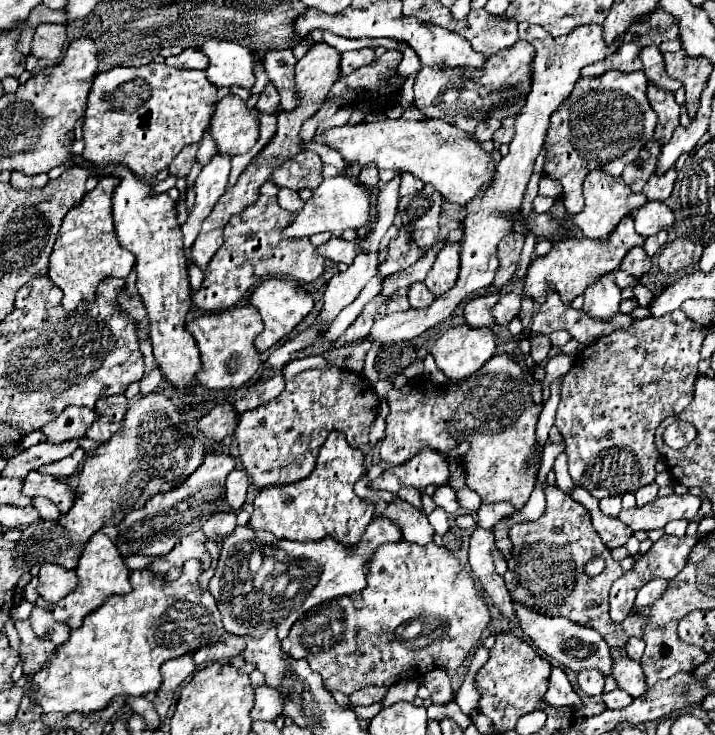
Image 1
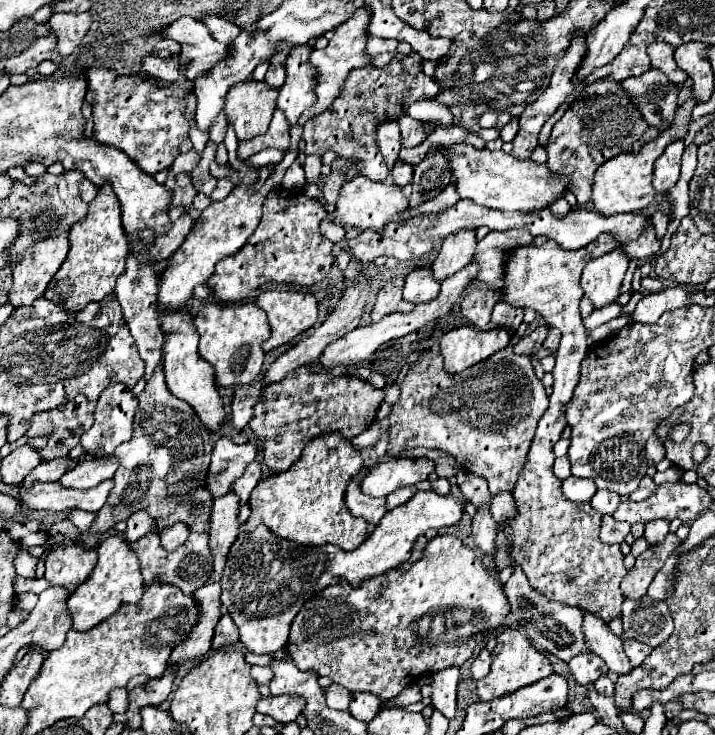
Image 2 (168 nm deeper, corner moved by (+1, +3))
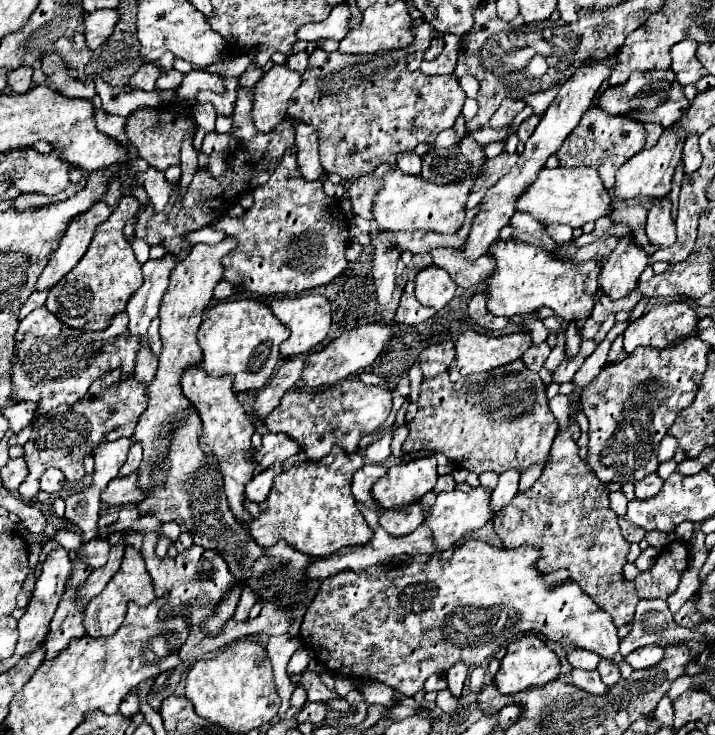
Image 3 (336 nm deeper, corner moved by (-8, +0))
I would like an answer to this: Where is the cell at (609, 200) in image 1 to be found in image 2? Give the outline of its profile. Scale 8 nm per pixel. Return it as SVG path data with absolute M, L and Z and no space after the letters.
M690 95L676 111L676 119L674 123L662 131L656 139L652 139L650 143L646 143L638 153L628 151L628 153L620 153L616 157L612 157L610 161L606 161L604 165L600 165L600 169L596 171L594 177L594 191L592 191L592 201L594 201L594 209L602 215L616 215L616 213L630 213L630 211L640 211L644 207L648 207L652 203L652 199L656 197L656 191L652 187L652 171L654 171L654 163L656 159L664 153L666 145L672 143L674 139L684 139L688 133L688 121L692 115L692 109L696 107L696 97Z

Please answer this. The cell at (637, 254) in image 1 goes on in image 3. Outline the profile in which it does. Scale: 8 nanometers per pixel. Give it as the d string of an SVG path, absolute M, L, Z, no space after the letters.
M663 198L653 204L645 222L647 238L653 246L673 246L675 244L675 224L671 220L671 200Z

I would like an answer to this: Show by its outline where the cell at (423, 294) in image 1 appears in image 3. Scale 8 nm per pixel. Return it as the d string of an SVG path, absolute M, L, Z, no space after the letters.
M437 266L423 268L415 278L415 298L423 306L431 306L435 310L445 308L455 296L455 290L457 286L449 274Z

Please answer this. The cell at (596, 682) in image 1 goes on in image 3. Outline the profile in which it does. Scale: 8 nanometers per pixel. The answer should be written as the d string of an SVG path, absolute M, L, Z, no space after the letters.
M581 648L573 650L567 654L567 660L571 662L573 668L581 668L581 670L595 670L597 664L599 664L599 656L595 652L585 652Z

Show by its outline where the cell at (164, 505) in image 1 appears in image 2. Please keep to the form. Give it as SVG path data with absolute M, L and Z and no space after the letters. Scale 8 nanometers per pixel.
M220 437L214 451L208 473L208 489L212 497L220 497L228 493L232 483L244 473L246 465L252 463L258 455L260 447L252 441L236 445L226 437Z

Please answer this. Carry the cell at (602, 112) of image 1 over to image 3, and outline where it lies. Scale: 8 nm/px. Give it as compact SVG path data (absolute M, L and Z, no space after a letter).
M593 106L585 116L581 118L581 124L569 134L567 144L563 144L557 150L559 166L571 168L571 166L591 166L599 172L605 190L611 190L615 186L615 172L639 150L645 146L645 128L637 120L629 120L629 116L605 116L601 108Z

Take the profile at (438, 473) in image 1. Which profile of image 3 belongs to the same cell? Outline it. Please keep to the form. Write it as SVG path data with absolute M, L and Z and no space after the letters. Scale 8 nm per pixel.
M433 456L417 458L407 464L391 466L389 472L373 484L371 494L381 508L389 510L419 500L425 492L433 490L435 482L437 460Z

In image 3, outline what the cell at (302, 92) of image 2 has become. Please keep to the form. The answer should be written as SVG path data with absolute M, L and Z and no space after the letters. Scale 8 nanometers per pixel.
M315 48L315 52L309 56L309 68L303 72L303 82L301 86L295 90L295 98L289 100L289 108L287 108L287 114L295 120L301 120L305 124L311 124L315 128L319 128L319 158L321 158L321 166L325 168L327 174L339 174L341 178L359 178L363 174L369 174L373 172L379 164L389 164L391 168L395 168L395 158L397 154L403 154L403 152L413 152L415 146L419 142L425 142L425 144L433 144L437 134L451 128L457 120L457 116L461 114L461 108L463 108L463 102L465 102L465 92L463 88L459 86L457 78L455 76L425 76L423 72L415 70L415 72L409 72L405 68L405 50L387 50L387 52L375 52L375 54L369 54L369 56L343 56L339 52L325 52L321 48Z

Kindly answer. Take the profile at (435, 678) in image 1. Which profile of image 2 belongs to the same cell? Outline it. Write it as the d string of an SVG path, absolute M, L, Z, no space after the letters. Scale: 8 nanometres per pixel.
M448 667L432 675L432 705L440 709L448 719L452 719L456 713L458 675L458 667Z

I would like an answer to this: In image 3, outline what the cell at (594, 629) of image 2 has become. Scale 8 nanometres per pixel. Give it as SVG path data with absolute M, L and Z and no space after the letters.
M463 540L449 558L431 558L429 562L417 563L413 562L411 566L399 568L399 566L373 566L369 570L363 572L351 572L351 570L343 570L335 576L329 576L323 580L321 588L317 590L317 596L313 598L313 602L309 604L305 616L303 616L303 624L301 624L301 642L303 646L307 646L309 650L315 652L317 660L327 666L329 660L333 658L333 674L341 674L343 678L351 678L351 680L377 680L383 682L387 686L393 686L395 690L399 690L405 696L413 696L415 692L419 692L425 684L425 680L431 674L441 674L447 672L449 668L453 668L453 664L467 664L467 666L477 666L483 660L491 658L499 648L507 646L507 642L511 638L515 638L517 634L543 634L545 638L557 642L557 640L567 640L567 642L575 642L579 648L597 652L601 658L613 660L619 654L619 636L617 636L617 626L613 624L611 616L601 610L595 600L591 596L587 596L585 592L581 592L579 584L575 582L561 582L559 586L555 586L553 590L545 588L541 582L541 574L535 570L535 562L539 558L537 548L517 548L517 550L505 550L505 548L493 548L491 544L479 542L479 540Z

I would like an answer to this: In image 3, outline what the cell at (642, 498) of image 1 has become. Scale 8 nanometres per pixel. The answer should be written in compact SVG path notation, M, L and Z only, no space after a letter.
M651 474L649 478L645 478L643 482L639 482L635 486L635 498L645 500L645 498L655 496L661 490L661 484L663 484L663 480L659 478L659 474Z

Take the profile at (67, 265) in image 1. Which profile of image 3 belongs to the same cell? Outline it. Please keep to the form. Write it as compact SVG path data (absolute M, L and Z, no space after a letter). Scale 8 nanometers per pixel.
M123 196L119 206L113 210L109 220L95 228L89 250L79 260L77 268L69 276L61 278L61 284L49 292L45 306L69 328L87 328L87 330L105 330L109 318L125 310L125 300L137 292L141 286L141 264L137 262L125 234L123 226L139 210L135 196Z

